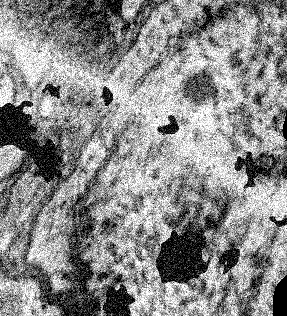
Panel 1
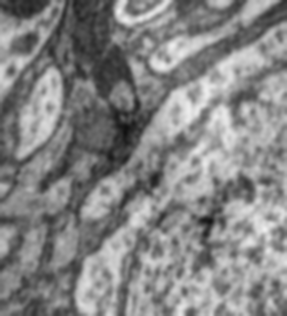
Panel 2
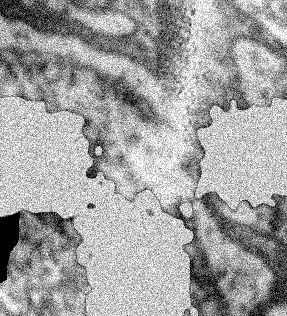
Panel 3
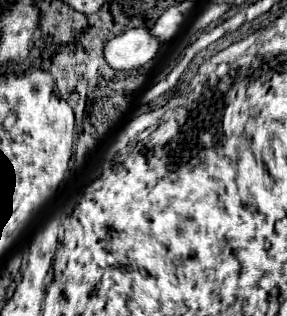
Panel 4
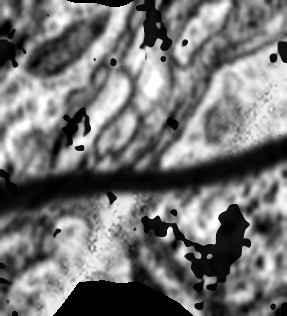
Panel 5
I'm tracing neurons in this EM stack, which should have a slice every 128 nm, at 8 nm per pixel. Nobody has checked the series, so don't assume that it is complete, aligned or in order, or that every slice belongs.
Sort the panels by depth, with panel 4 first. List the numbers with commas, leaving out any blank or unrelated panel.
4, 3, 2, 1, 5

